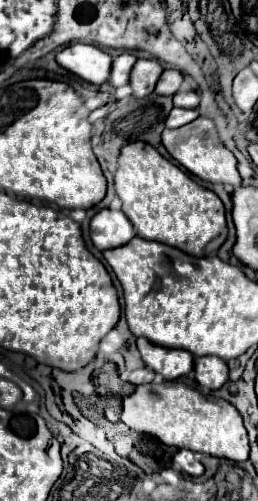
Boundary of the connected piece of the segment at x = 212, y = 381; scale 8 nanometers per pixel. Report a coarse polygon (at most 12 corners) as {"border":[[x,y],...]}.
{"border":[[217,356],[195,358],[195,380],[207,390],[227,382]]}

